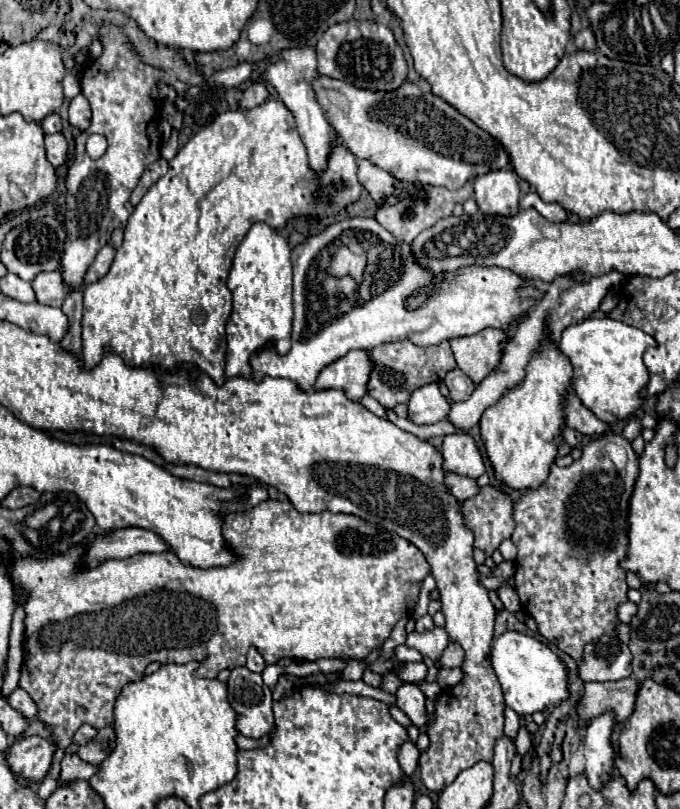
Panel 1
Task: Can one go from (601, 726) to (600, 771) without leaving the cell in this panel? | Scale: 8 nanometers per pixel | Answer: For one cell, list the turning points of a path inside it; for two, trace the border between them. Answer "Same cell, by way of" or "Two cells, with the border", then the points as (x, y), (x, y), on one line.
Same cell, by way of (597, 759)

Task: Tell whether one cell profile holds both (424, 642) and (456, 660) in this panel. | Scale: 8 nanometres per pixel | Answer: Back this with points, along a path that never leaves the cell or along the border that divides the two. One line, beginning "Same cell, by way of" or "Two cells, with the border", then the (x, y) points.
Two cells, with the border (432, 663), (435, 662), (437, 658), (440, 658), (440, 655), (446, 650), (448, 643), (451, 642)

